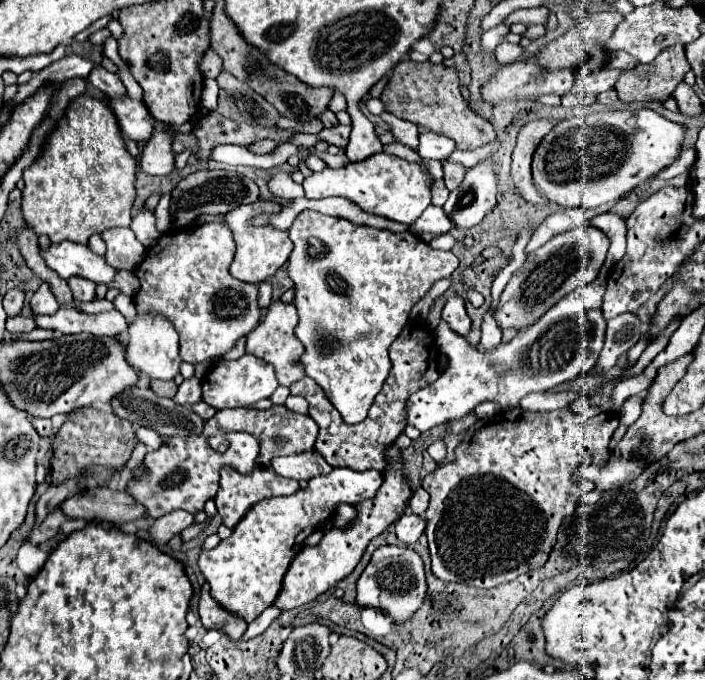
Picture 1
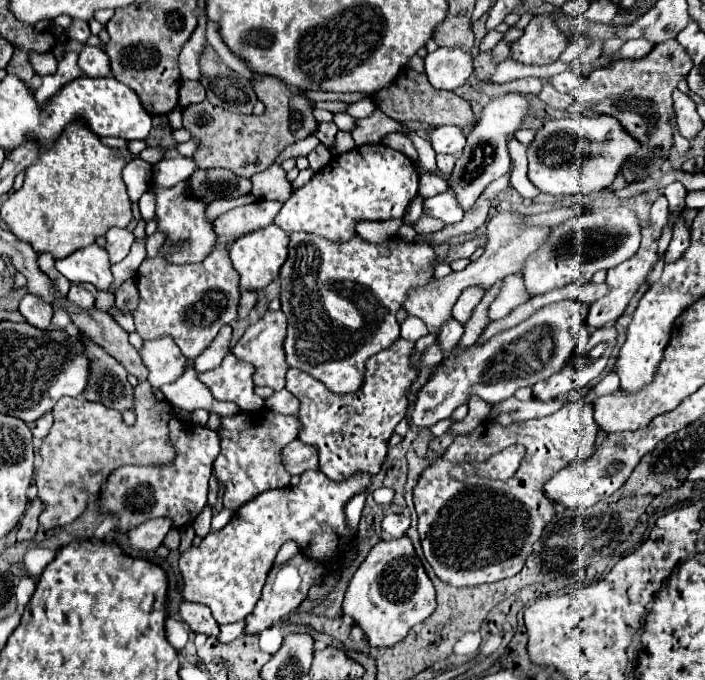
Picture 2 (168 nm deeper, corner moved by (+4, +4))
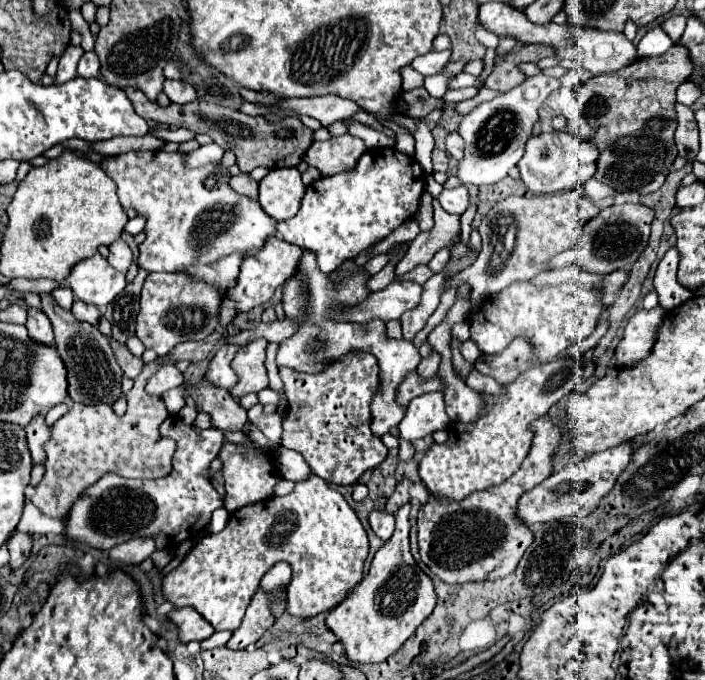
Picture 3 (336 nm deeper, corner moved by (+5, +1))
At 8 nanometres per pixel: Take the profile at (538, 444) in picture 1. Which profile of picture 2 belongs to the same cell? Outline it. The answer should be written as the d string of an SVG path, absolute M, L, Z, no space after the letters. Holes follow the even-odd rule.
M570 402L556 414L546 418L512 422L508 426L502 426L498 422L482 422L474 432L456 436L446 454L436 458L436 462L422 472L418 484L414 486L414 506L418 514L420 542L424 556L434 568L436 576L452 586L480 586L518 574L524 568L526 558L532 554L532 544L542 536L546 524L554 518L554 502L546 500L546 492L542 492L546 480L550 480L558 470L572 464L574 460L582 460L594 454L598 430L600 428L596 426L592 406ZM514 444L522 444L526 448L526 454L520 462L518 472L510 480L490 480L478 474L472 474L466 480L454 480L450 476L452 466L486 462L490 456L494 456L494 452L502 452L502 448Z

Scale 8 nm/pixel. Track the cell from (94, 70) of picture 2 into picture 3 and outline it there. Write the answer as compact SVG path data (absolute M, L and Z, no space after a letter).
M95 51L83 53L83 57L79 59L77 75L79 77L99 77L99 59L97 59Z

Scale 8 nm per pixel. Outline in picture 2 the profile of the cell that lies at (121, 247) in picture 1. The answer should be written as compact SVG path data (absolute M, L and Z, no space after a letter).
M110 228L106 232L106 252L110 254L110 262L116 264L116 262L122 262L128 252L130 252L130 246L134 242L134 234L126 228Z

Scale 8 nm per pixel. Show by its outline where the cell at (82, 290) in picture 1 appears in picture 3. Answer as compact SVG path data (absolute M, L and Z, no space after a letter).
M79 299L73 301L71 313L75 315L75 319L87 321L87 323L91 323L91 325L97 325L97 323L99 323L99 317L101 317L101 313L99 313L99 309L97 309L95 305L83 303L83 301L79 301Z

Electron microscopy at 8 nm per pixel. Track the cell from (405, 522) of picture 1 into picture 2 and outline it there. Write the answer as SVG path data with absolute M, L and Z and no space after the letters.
M388 514L382 520L382 528L392 538L402 538L406 534L406 530L410 528L410 516L406 516L406 514Z

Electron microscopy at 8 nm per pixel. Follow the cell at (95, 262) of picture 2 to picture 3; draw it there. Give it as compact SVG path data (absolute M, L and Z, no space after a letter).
M99 253L79 261L67 281L79 301L97 307L105 307L125 289L125 275L115 271Z

